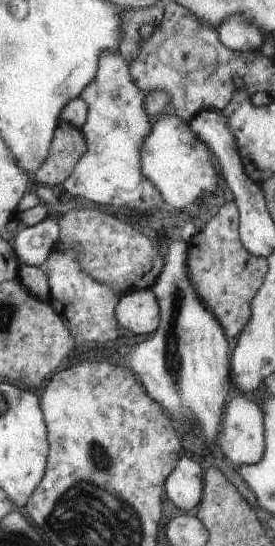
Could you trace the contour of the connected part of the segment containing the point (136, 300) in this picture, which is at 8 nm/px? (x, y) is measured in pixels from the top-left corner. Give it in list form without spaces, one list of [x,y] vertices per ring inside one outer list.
[[[149,288],[125,292],[115,308],[119,325],[135,335],[151,335],[160,324],[160,307]]]

